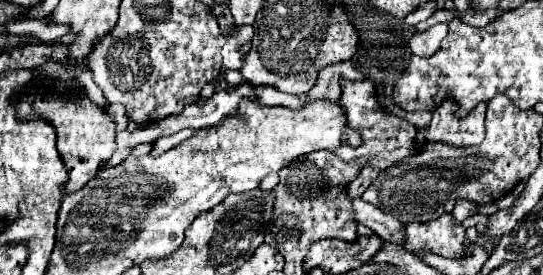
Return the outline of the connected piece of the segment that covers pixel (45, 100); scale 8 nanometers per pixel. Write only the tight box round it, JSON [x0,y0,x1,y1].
[18,86,116,192]

